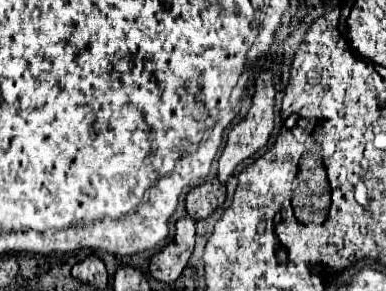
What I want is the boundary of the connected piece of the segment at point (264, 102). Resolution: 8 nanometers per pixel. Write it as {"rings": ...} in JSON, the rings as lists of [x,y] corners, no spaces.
{"rings":[[[265,70],[261,72],[257,78],[255,78],[255,94],[253,94],[253,104],[247,112],[247,116],[237,122],[231,130],[229,130],[229,138],[227,138],[227,144],[223,148],[223,154],[219,158],[219,172],[217,172],[217,178],[221,182],[225,182],[237,164],[241,164],[243,160],[251,158],[257,150],[261,150],[263,146],[267,146],[267,140],[269,140],[269,134],[273,130],[273,100],[275,100],[275,90],[273,90],[273,82],[271,82],[271,72]]]}

